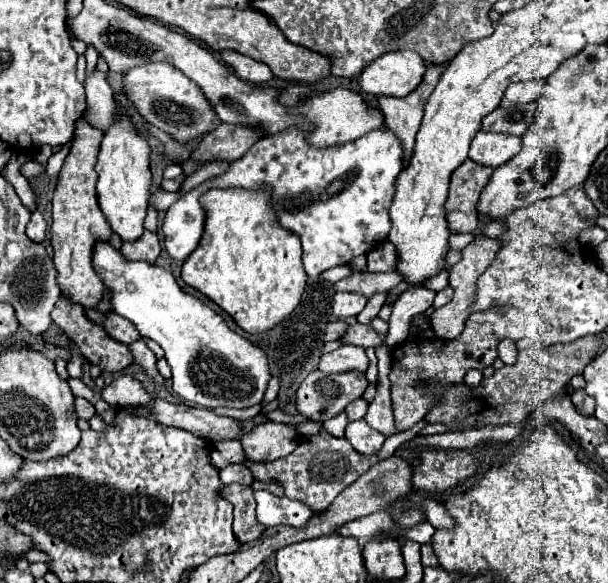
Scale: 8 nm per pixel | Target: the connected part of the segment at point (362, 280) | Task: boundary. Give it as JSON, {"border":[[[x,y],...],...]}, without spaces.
{"border":[[[386,271],[384,273],[352,273],[350,277],[336,281],[334,289],[336,291],[352,291],[360,293],[364,297],[372,297],[374,293],[388,293],[402,281],[402,273],[398,271]]]}

